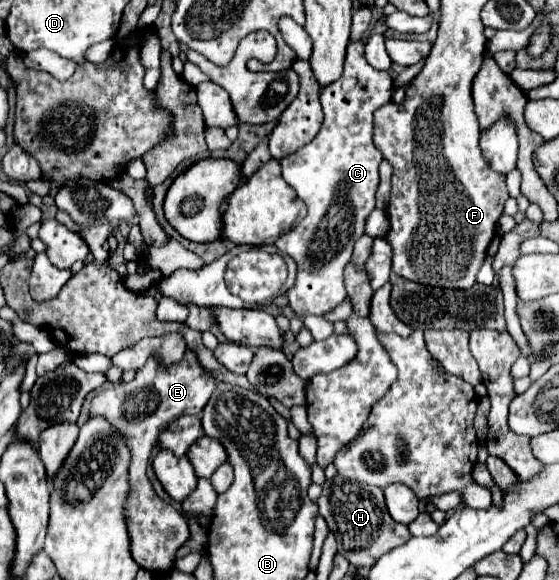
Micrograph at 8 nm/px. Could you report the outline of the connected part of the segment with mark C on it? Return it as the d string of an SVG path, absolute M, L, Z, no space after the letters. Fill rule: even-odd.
M349 41L345 69L343 75L327 85L321 91L321 107L325 113L325 121L317 137L295 151L293 155L281 159L283 165L283 179L297 191L299 199L307 205L305 219L289 233L281 235L275 241L275 247L281 253L287 253L297 263L297 281L287 291L289 307L299 317L307 315L325 315L333 311L345 299L345 285L343 285L343 269L351 259L355 241L365 233L365 221L375 209L375 191L379 185L379 163L383 161L381 151L373 143L373 113L377 107L383 107L391 101L393 95L393 79L387 71L375 71L365 61L365 43L363 41Z

